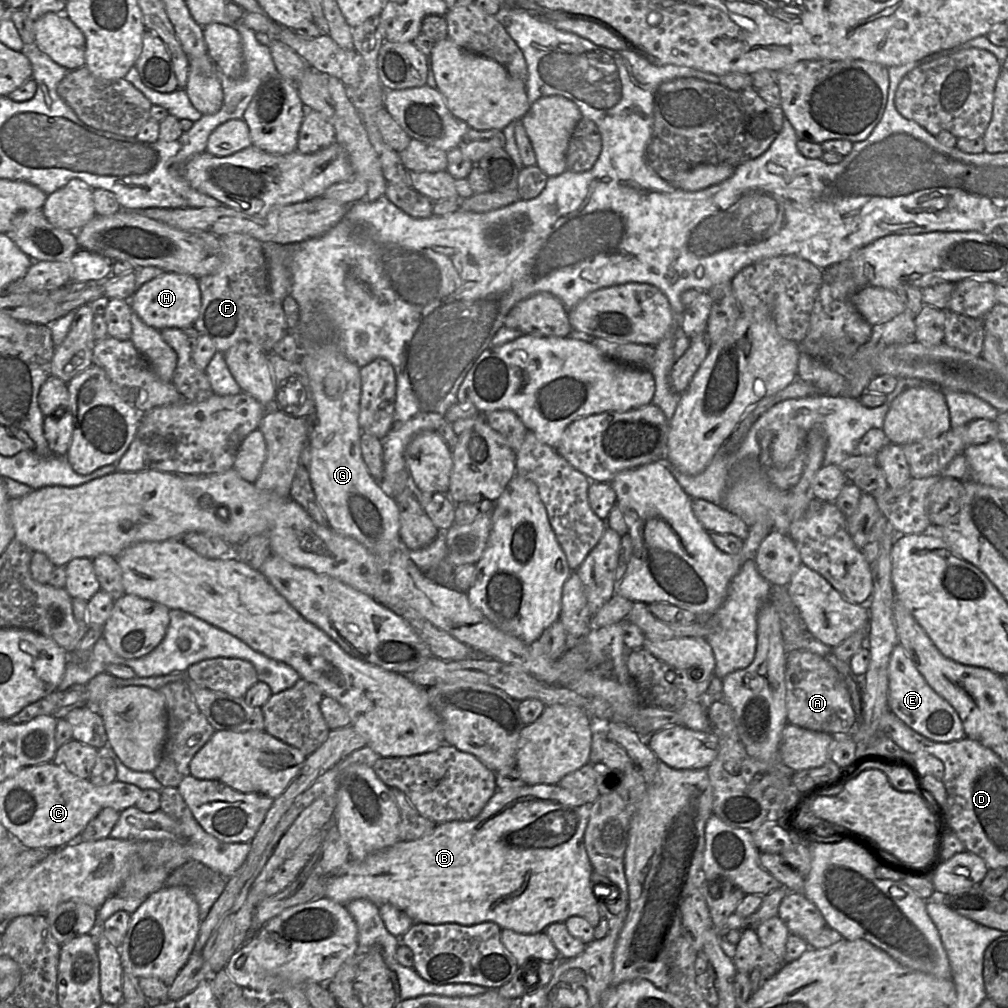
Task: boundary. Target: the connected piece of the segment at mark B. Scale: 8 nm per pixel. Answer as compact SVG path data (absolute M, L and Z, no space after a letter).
M538 784L507 790L498 789L481 813L472 820L441 823L432 832L420 839L399 841L391 847L369 854L360 861L349 860L328 878L325 896L343 905L354 899L367 899L378 906L381 904L391 904L405 912L415 923L456 923L469 926L482 922L494 922L502 929L513 930L520 934L535 934L545 932L550 924L556 922L565 923L571 916L580 916L586 919L593 927L596 927L599 923L599 912L591 891L590 877L593 868L584 844L584 834L590 816L590 807L589 804L557 785Z

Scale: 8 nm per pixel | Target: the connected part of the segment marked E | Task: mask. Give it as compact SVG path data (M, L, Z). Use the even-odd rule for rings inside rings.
M901 644L895 646L889 660L888 707L907 726L932 741L950 742L965 737L957 711L931 688Z

